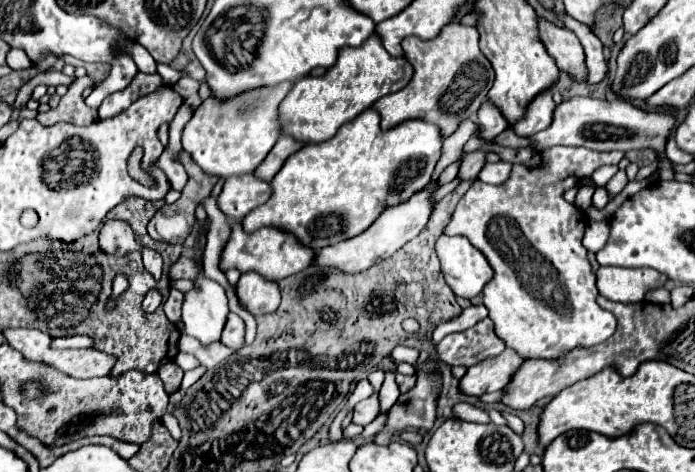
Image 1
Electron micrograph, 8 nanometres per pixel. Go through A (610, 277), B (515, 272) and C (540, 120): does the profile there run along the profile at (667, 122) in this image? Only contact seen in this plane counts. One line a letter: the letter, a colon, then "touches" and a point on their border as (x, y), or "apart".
A: apart
B: touches (583, 147)
C: touches (548, 125)

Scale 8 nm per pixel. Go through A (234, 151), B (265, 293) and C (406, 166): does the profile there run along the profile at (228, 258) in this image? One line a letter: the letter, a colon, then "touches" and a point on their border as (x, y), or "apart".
A: apart
B: touches (261, 275)
C: touches (280, 230)

